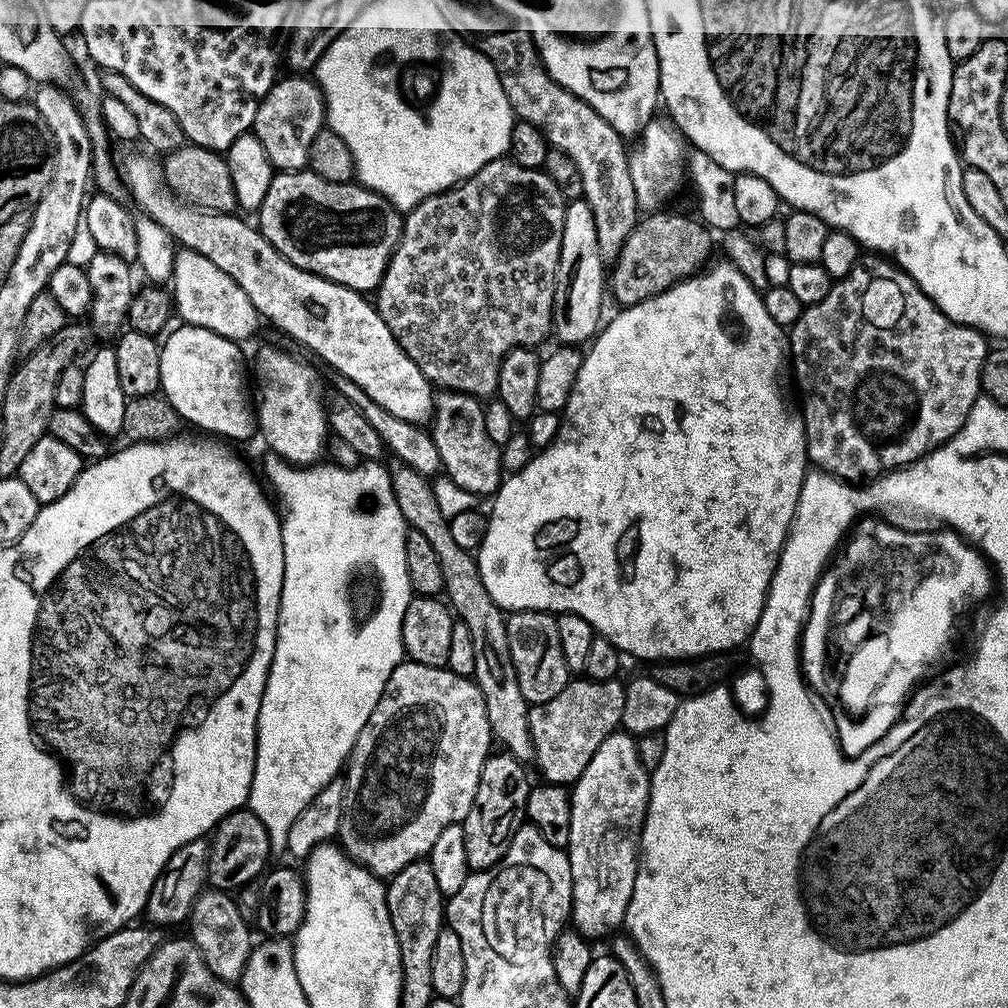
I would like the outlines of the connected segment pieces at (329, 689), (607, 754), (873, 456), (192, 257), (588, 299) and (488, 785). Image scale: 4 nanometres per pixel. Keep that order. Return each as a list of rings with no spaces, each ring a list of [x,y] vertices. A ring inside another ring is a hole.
[[[273,455],[271,459],[272,486],[280,495],[285,510],[288,511],[282,516],[284,577],[280,595],[280,621],[276,627],[276,649],[268,671],[266,690],[262,694],[262,706],[258,710],[256,765],[246,807],[254,814],[258,814],[262,826],[266,826],[272,852],[278,854],[287,849],[291,824],[300,817],[310,802],[314,802],[315,796],[324,786],[341,775],[354,742],[358,742],[358,734],[362,734],[362,726],[366,726],[366,718],[374,714],[374,706],[378,706],[378,698],[382,698],[382,690],[390,674],[405,659],[402,618],[406,618],[406,606],[411,602],[414,593],[410,586],[410,574],[406,570],[406,534],[410,529],[402,518],[402,510],[398,510],[398,498],[394,498],[392,478],[389,469],[383,468],[385,466],[383,463],[360,462],[357,463],[357,468],[339,468],[336,464],[324,464],[325,462],[297,466],[277,455]]]
[[[623,731],[611,732],[598,746],[590,766],[582,770],[576,783],[571,785],[570,795],[570,838],[568,839],[568,861],[572,875],[571,923],[576,931],[584,936],[607,937],[624,924],[624,915],[628,912],[630,898],[634,894],[634,878],[640,855],[640,832],[644,829],[644,819],[648,813],[648,785],[650,773],[642,766],[636,749],[637,737]]]
[[[861,258],[856,265],[841,280],[833,283],[830,294],[822,298],[822,302],[807,305],[803,312],[790,327],[790,364],[794,369],[794,384],[804,395],[802,400],[802,415],[804,417],[804,433],[808,443],[809,461],[819,471],[828,472],[837,480],[849,482],[871,482],[886,472],[892,472],[896,468],[905,468],[907,464],[913,464],[923,456],[931,452],[940,444],[945,444],[966,422],[974,402],[980,399],[982,389],[980,375],[982,366],[986,362],[990,351],[989,337],[984,333],[965,324],[959,324],[951,320],[934,303],[921,288],[919,288],[901,268],[896,267],[888,258]]]
[[[180,248],[177,251],[170,284],[174,289],[175,315],[185,324],[214,330],[214,334],[222,334],[226,339],[237,342],[250,339],[256,327],[262,324],[261,316],[254,310],[254,302],[246,298],[242,286],[238,286],[230,274],[222,274],[210,258],[202,258],[202,254],[194,250]]]
[[[573,200],[564,209],[562,250],[556,271],[556,301],[552,307],[552,331],[564,346],[584,346],[595,337],[601,327],[600,311],[606,300],[606,262],[598,250],[598,230],[594,224],[594,210],[585,200]]]
[[[503,750],[489,755],[482,766],[478,782],[478,794],[474,794],[474,806],[464,819],[464,841],[466,842],[466,862],[473,872],[492,868],[506,854],[514,834],[526,823],[524,811],[530,781],[528,772],[521,761]]]

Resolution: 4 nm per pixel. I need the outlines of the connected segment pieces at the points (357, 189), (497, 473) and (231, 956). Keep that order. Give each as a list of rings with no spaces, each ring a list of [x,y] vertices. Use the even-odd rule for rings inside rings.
[[[311,170],[277,171],[270,182],[270,190],[266,190],[266,198],[260,207],[258,219],[258,227],[264,237],[287,260],[294,262],[294,266],[353,288],[361,294],[371,293],[380,287],[384,271],[388,269],[388,263],[400,244],[401,236],[404,235],[402,213],[385,196],[372,192],[359,182],[326,182],[326,178],[318,178],[318,174]]]
[[[440,390],[435,393],[436,411],[430,425],[443,471],[462,490],[470,490],[477,498],[491,497],[502,483],[501,445],[488,433],[488,420],[479,399],[464,392]]]
[[[209,887],[200,893],[200,897],[196,899],[192,907],[190,939],[198,950],[198,954],[202,954],[208,969],[219,980],[236,982],[246,970],[247,959],[250,958],[254,947],[254,939],[252,940],[253,929],[250,924],[248,929],[239,906],[228,896],[231,895],[227,891],[214,887]]]

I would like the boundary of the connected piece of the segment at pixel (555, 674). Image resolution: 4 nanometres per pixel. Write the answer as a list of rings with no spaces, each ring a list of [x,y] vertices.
[[[514,612],[507,617],[506,634],[510,642],[510,658],[514,662],[514,670],[518,674],[518,686],[522,686],[522,694],[529,705],[550,702],[554,694],[561,692],[570,679],[566,666],[566,658],[562,658],[562,641],[558,639],[558,622],[551,612]]]

